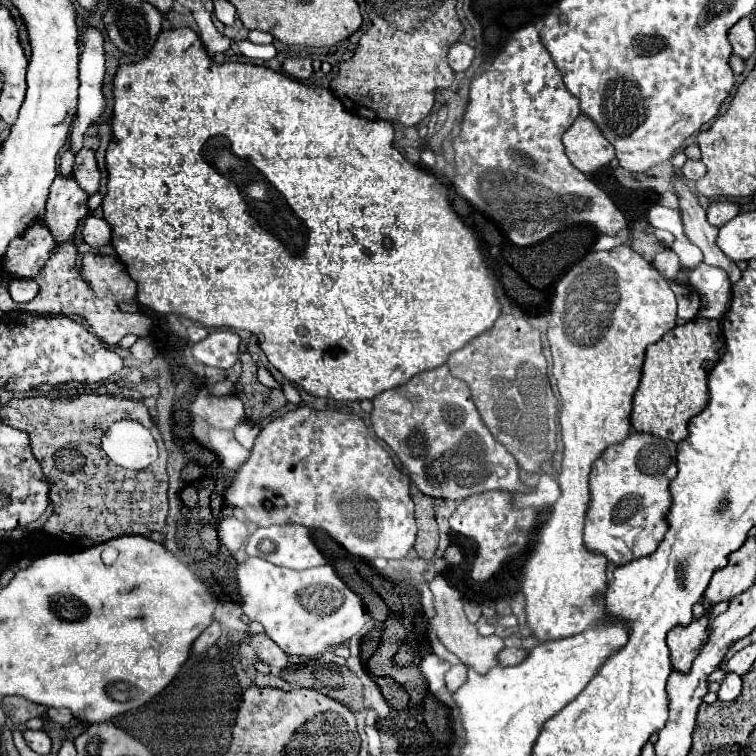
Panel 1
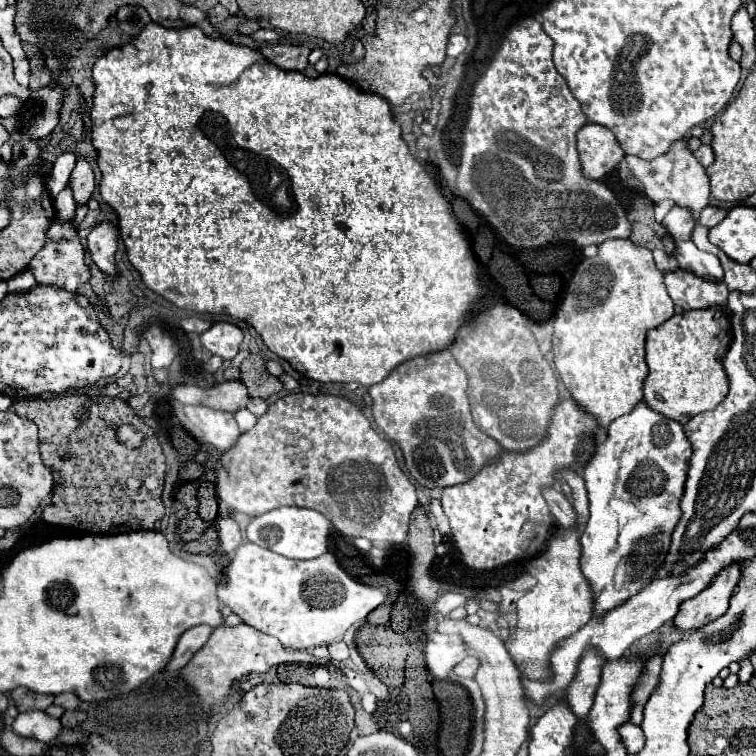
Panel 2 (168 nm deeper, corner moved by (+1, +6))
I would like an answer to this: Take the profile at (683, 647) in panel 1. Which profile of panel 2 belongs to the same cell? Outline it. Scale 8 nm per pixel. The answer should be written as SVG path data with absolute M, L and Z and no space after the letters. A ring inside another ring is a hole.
M728 569L728 573L720 573L720 577L716 577L716 581L704 593L684 601L674 617L676 627L682 631L696 631L722 617L728 609L728 601L738 577L740 569Z

